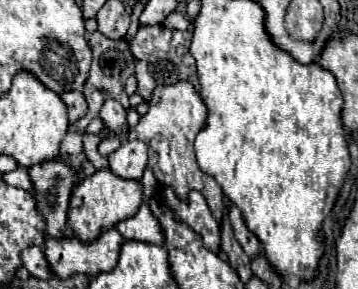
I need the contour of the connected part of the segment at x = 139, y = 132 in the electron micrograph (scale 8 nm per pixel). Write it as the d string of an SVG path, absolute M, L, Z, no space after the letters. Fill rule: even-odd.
M183 80L175 84L163 84L155 88L149 100L147 114L141 116L139 124L129 130L129 140L141 140L149 146L149 166L161 184L171 186L179 198L185 198L187 192L191 190L199 190L207 198L213 216L221 220L223 214L221 186L213 176L201 172L193 150L193 140L197 132L203 128L205 118L207 118L207 108L191 82Z

